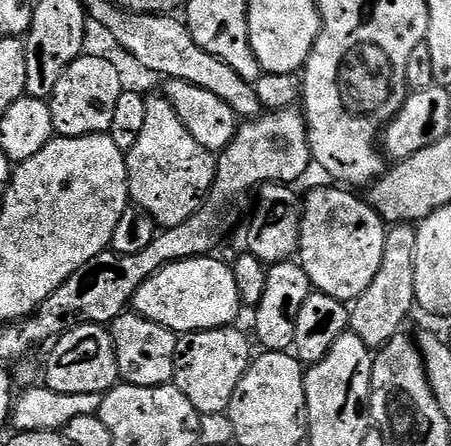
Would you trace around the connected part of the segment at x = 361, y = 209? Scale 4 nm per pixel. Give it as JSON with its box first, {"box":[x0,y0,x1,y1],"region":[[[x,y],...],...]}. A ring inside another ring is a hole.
{"box":[299,185,387,303],"region":[[[329,185],[304,194],[299,263],[303,271],[307,271],[309,284],[316,292],[331,295],[336,301],[352,303],[371,287],[371,279],[375,279],[375,271],[379,271],[379,263],[383,263],[387,225],[369,206],[368,200],[361,198],[360,201],[353,194],[356,192],[348,188]]]}

